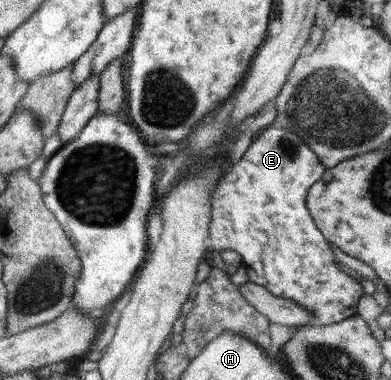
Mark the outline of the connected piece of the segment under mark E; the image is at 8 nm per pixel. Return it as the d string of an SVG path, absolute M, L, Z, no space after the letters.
M266 127L256 134L251 146L247 149L243 157L241 157L241 161L235 165L231 165L231 172L227 173L223 179L219 180L219 185L217 185L217 189L215 189L215 193L213 193L210 199L211 213L208 227L210 235L208 245L210 250L217 250L219 252L223 250L232 250L237 252L243 259L242 265L246 269L248 281L252 281L257 285L262 285L277 297L295 300L301 307L308 309L312 315L314 315L312 319L314 324L321 326L339 323L348 317L356 315L359 298L364 294L363 286L361 286L359 281L355 280L355 278L349 276L349 274L343 272L335 265L337 260L332 251L330 242L327 241L324 234L315 227L315 223L313 223L313 219L311 219L311 215L309 215L309 209L305 207L307 189L309 189L317 179L322 180L325 171L327 171L326 169L327 167L317 158L317 154L311 153L311 149L305 147L305 143L303 143L295 133L291 133L287 129Z

